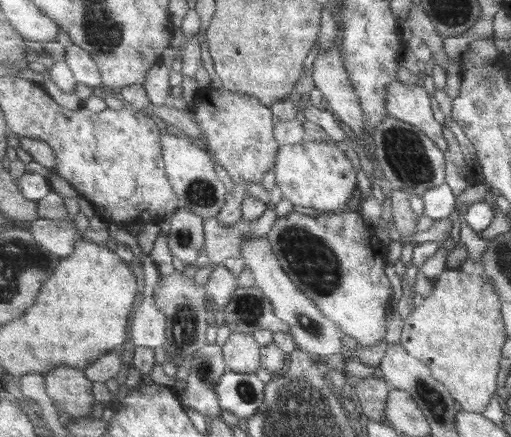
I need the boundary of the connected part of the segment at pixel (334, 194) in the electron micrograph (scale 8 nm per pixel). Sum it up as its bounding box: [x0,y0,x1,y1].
[276,138,358,213]

